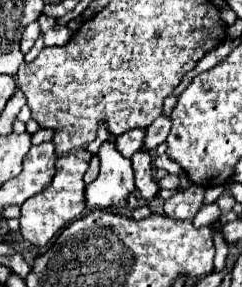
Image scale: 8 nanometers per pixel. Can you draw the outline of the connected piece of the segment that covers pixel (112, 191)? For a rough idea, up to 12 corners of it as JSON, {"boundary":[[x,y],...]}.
{"boundary":[[105,141],[99,177],[87,185],[87,209],[127,207],[135,191],[131,159]]}

